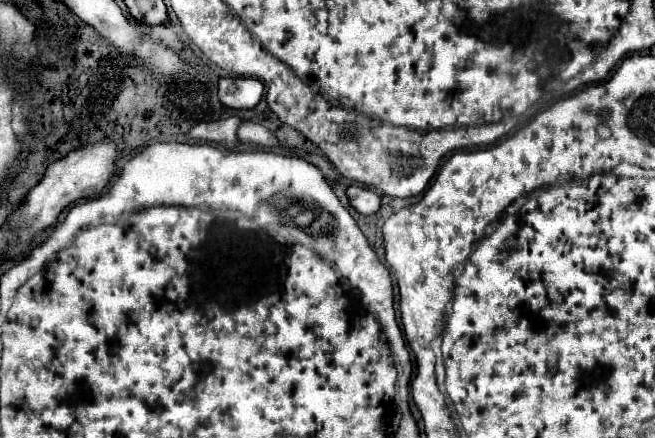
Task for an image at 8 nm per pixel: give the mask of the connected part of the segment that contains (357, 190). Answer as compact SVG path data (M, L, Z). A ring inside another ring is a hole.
M349 186L347 196L349 196L351 206L353 206L359 214L369 216L369 214L375 214L375 212L379 210L379 204L381 204L379 196L377 196L373 190L365 188L365 186Z

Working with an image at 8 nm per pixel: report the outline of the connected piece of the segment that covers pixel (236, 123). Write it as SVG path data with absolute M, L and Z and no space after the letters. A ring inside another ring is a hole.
M229 116L229 118L217 120L217 122L201 122L189 134L195 140L213 142L213 144L219 144L227 150L233 150L239 146L239 140L237 140L239 126L241 126L241 118Z

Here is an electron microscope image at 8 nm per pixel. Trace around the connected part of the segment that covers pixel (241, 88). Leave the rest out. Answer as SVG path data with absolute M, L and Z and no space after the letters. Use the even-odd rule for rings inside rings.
M221 78L219 100L227 108L255 108L263 96L263 84L255 78Z

